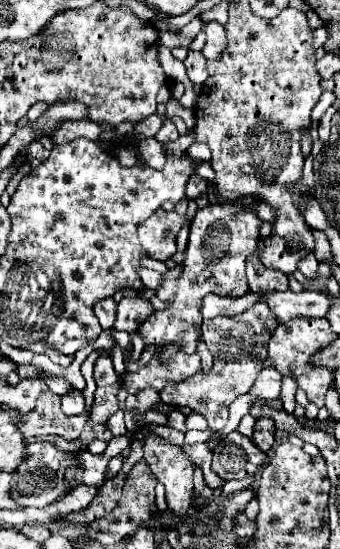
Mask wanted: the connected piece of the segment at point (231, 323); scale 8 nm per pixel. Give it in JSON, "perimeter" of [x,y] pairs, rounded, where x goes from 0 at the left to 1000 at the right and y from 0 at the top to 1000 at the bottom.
{"perimeter":[[[774,548],[703,577],[603,581],[597,617],[632,650],[632,665],[621,679],[579,679],[538,698],[491,698],[491,705],[474,712],[479,734],[556,741],[562,749],[591,752],[626,785],[650,785],[668,770],[674,738],[744,705],[762,676],[774,672],[774,661],[785,654],[785,614],[797,614],[809,585],[815,577]]]}

